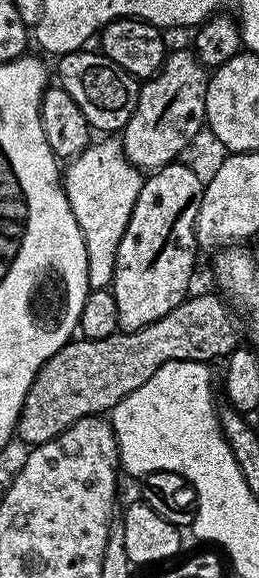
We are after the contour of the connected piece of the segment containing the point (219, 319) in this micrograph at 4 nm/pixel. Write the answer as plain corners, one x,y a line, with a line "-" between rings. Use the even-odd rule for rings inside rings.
189,295
166,318
158,318
142,330
117,330
113,336
97,340
76,338
58,349
30,386
16,424
18,436
28,446
45,444
82,418
111,413
115,404
138,390
142,382
150,382
152,375
171,360
213,362
219,356
227,358
241,343
242,332
236,329
237,317
223,295
215,295

